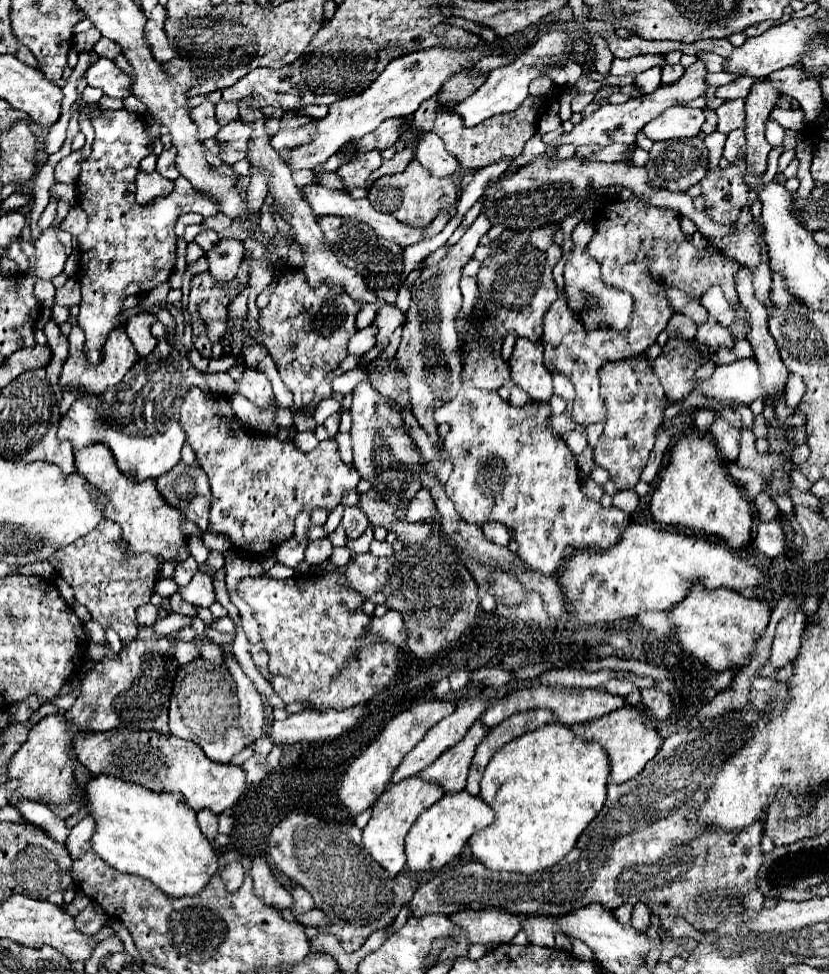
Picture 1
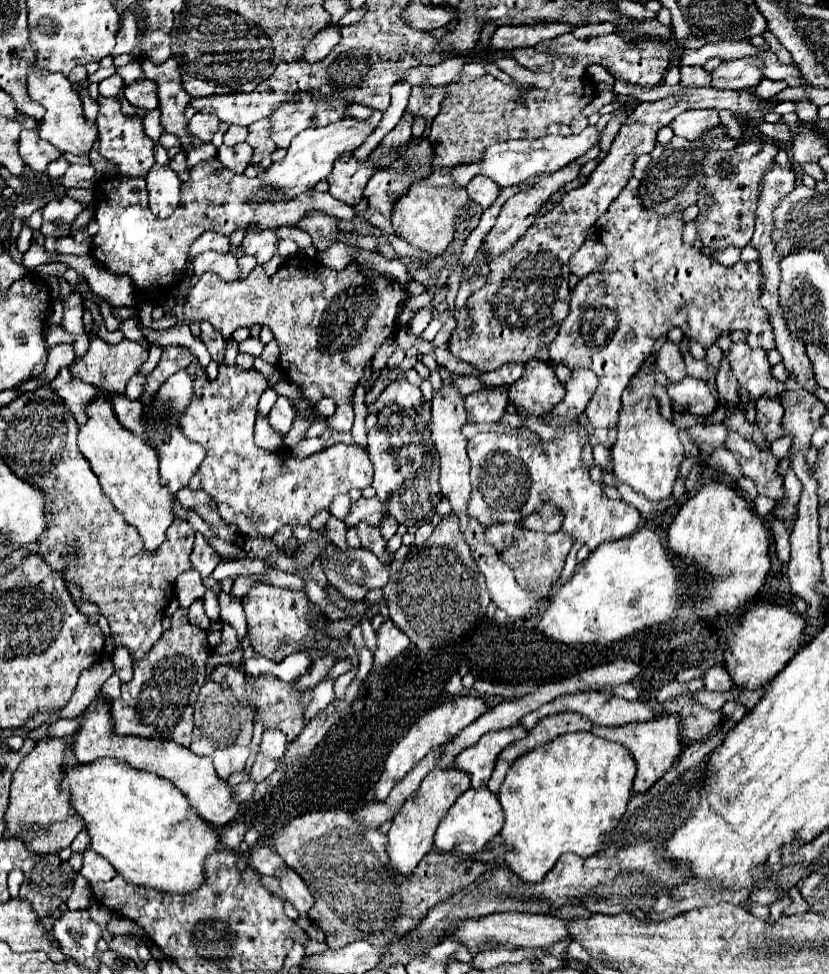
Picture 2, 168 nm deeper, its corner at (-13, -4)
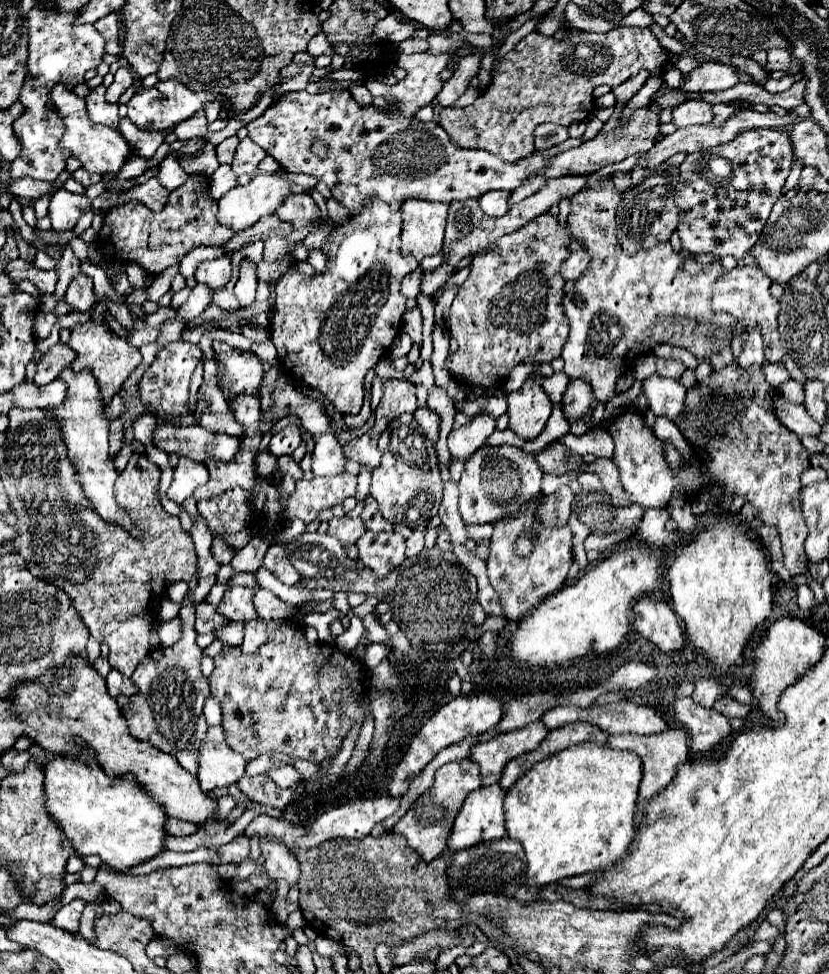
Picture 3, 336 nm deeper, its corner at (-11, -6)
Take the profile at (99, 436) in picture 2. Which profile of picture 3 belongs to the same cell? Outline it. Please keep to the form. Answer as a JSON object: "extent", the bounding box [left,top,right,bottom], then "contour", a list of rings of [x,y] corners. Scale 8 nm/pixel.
{"extent":[49,367,141,537],"contour":[[[71,367],[63,369],[61,377],[65,377],[65,383],[69,385],[69,397],[65,397],[65,405],[59,405],[57,409],[49,409],[53,417],[57,417],[61,431],[65,433],[65,445],[69,457],[73,457],[73,463],[77,465],[79,471],[79,481],[85,489],[87,499],[93,503],[95,511],[109,523],[125,527],[133,537],[141,537],[141,529],[135,525],[135,521],[129,517],[129,513],[117,505],[115,495],[113,495],[113,481],[117,481],[117,469],[115,469],[115,459],[117,455],[109,453],[109,419],[105,417],[103,409],[103,399],[97,387],[95,377],[89,371],[79,371],[73,373]]]}

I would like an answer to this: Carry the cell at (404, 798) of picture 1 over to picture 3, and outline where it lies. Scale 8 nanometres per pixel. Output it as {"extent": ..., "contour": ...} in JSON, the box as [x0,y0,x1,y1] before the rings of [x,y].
{"extent":[393,759,481,863],"contour":[[[461,759],[461,763],[443,765],[435,773],[435,781],[433,781],[431,789],[425,791],[411,805],[411,809],[397,821],[393,831],[407,839],[407,845],[419,853],[421,861],[425,861],[425,863],[433,861],[435,857],[439,857],[445,851],[445,839],[447,839],[449,827],[453,827],[453,819],[455,819],[463,799],[467,797],[467,793],[471,793],[477,787],[481,787],[477,763],[473,763],[469,759]]]}

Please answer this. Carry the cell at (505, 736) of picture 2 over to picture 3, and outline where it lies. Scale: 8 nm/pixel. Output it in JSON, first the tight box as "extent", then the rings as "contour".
{"extent":[469,721,549,787],"contour":[[[539,721],[527,727],[501,733],[487,743],[477,743],[469,751],[469,759],[479,765],[481,785],[489,787],[499,781],[505,763],[521,753],[537,749],[537,745],[545,739],[549,729],[545,729]]]}

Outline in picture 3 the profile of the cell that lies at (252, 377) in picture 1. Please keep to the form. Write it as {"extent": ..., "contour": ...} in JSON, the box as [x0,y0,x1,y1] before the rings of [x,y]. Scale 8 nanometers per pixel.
{"extent":[269,425,301,457],"contour":[[[297,425],[293,429],[281,429],[279,433],[275,433],[271,437],[269,443],[269,451],[277,457],[281,455],[291,455],[295,451],[295,447],[301,443],[301,431],[297,429]]]}

